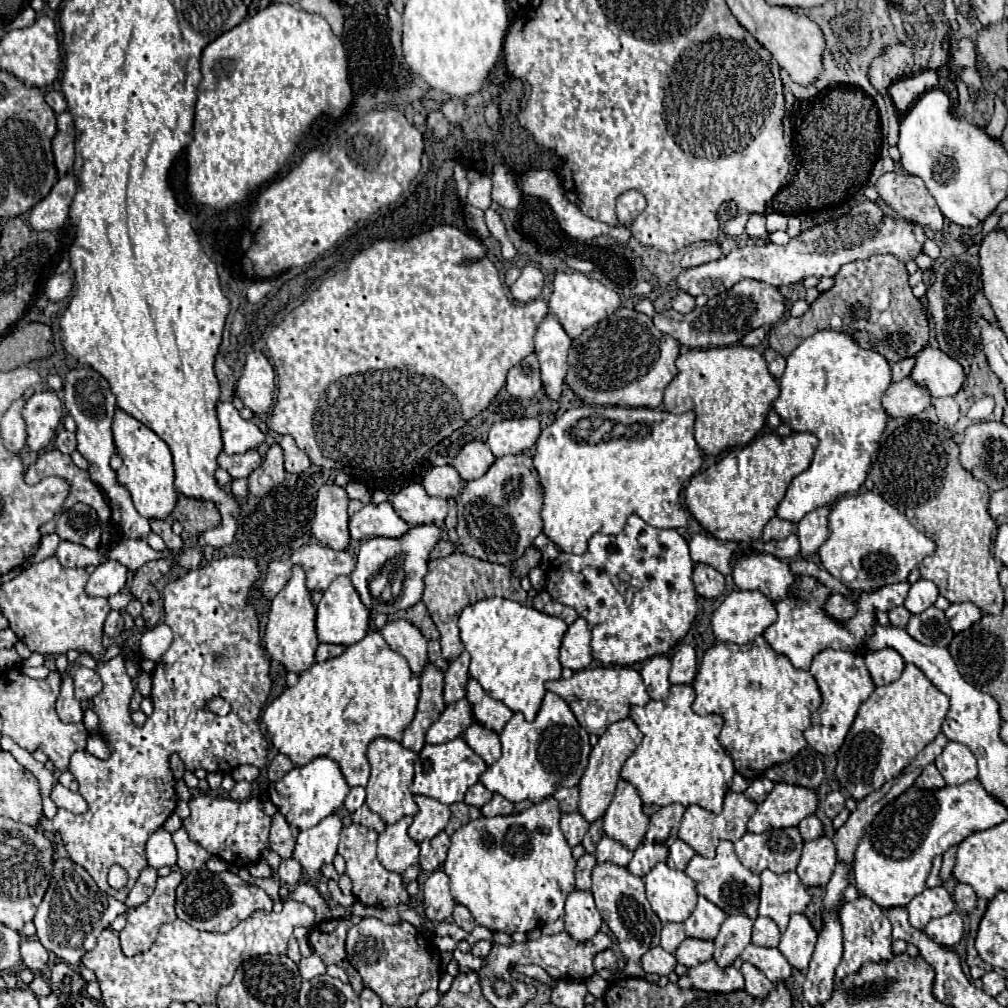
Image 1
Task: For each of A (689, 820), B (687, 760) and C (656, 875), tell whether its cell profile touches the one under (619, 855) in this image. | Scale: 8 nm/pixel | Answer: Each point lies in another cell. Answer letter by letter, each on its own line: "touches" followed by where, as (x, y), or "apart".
A: apart
B: apart
C: apart

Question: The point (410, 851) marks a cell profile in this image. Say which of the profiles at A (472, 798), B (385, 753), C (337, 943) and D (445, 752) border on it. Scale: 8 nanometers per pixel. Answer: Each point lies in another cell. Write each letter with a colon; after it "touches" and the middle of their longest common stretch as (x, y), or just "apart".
A: apart
B: touches (400, 819)
C: apart
D: apart

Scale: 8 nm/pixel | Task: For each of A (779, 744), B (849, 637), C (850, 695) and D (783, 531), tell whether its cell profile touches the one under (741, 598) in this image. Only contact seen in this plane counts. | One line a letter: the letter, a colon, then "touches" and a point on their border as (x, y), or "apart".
A: touches (739, 644)
B: touches (774, 621)
C: apart
D: apart

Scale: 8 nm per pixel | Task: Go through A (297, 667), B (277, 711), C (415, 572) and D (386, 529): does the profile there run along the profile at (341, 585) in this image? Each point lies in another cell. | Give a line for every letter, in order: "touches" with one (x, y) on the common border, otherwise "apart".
A: touches (315, 626)
B: touches (358, 640)
C: touches (358, 595)
D: apart

